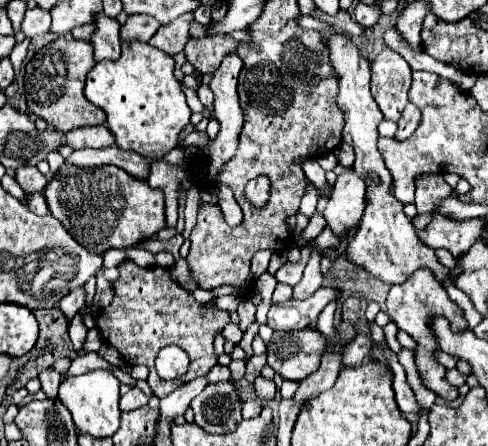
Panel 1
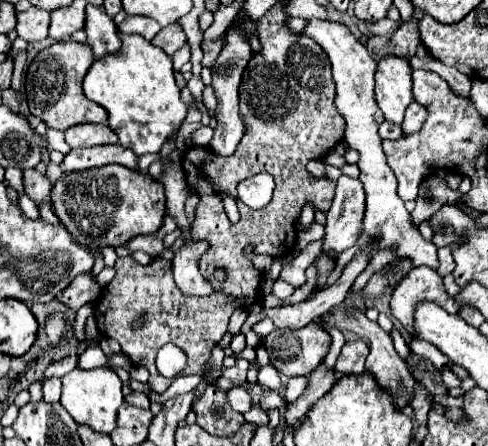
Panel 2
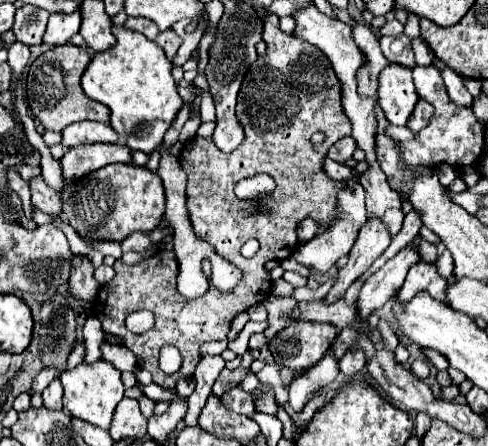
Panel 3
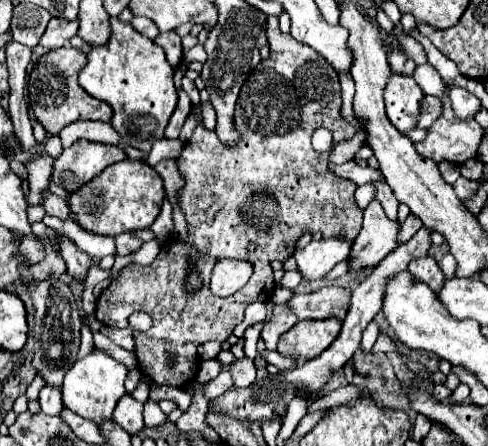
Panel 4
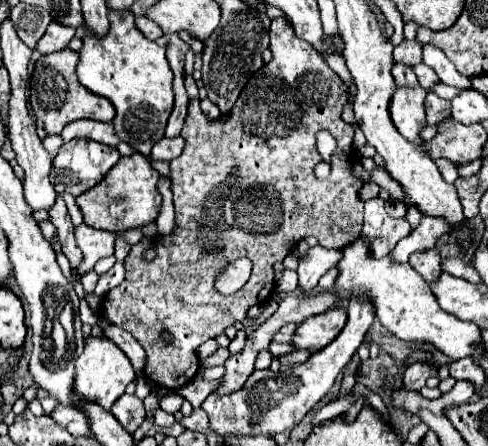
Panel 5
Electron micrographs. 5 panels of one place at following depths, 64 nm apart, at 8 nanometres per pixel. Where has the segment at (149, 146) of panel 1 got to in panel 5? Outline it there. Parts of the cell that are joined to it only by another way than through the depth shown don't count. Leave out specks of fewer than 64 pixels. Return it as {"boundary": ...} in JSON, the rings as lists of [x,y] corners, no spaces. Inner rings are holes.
{"boundary":[[[128,9],[122,11],[108,10],[110,32],[100,40],[94,36],[84,38],[84,48],[80,50],[80,64],[78,64],[78,80],[84,88],[94,92],[96,96],[108,98],[114,108],[114,128],[122,142],[130,144],[136,152],[148,156],[152,146],[164,138],[164,128],[174,104],[172,92],[172,70],[168,68],[168,60],[164,56],[164,48],[144,38],[144,34],[135,26],[135,17]]]}

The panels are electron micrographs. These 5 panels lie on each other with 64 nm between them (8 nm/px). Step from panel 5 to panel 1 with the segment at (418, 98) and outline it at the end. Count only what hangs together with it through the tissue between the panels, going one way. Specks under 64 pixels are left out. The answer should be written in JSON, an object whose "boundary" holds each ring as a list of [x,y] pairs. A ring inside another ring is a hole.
{"boundary":[[[384,48],[370,64],[374,64],[372,68],[372,80],[370,80],[370,88],[372,88],[372,96],[378,102],[378,108],[382,110],[386,120],[398,122],[402,116],[402,110],[408,104],[408,88],[410,88],[410,80],[412,80],[412,70],[408,66],[408,62],[394,50]]]}

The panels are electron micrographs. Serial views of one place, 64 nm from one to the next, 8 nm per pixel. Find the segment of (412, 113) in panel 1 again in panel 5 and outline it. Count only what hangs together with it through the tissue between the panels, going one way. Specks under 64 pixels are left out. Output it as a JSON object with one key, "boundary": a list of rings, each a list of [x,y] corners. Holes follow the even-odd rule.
{"boundary":[[[430,92],[426,96],[424,108],[426,108],[426,124],[434,126],[434,124],[442,122],[444,118],[448,118],[448,114],[450,114],[450,100],[444,100],[444,98],[440,98],[440,96]]]}

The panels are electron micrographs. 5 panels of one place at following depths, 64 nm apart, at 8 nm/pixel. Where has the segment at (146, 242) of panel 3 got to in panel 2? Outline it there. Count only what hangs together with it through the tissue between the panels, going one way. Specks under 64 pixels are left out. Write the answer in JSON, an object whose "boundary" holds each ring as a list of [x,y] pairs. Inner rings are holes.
{"boundary":[[[140,235],[136,238],[132,238],[128,242],[128,248],[130,250],[141,250],[144,252],[152,252],[152,256],[156,256],[156,252],[163,252],[163,241],[159,240],[155,235]]]}

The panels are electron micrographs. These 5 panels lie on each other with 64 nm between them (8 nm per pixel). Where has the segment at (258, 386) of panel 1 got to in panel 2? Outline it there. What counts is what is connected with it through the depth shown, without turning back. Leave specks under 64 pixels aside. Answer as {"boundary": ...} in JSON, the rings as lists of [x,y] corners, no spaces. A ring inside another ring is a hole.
{"boundary":[[[268,388],[263,394],[261,407],[263,410],[278,408],[283,412],[286,409],[286,403],[286,400],[281,395]]]}

